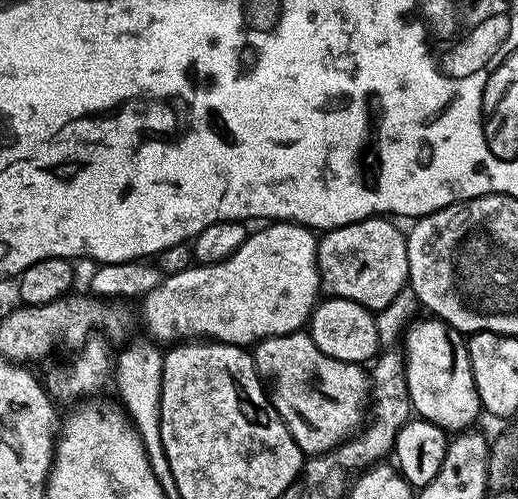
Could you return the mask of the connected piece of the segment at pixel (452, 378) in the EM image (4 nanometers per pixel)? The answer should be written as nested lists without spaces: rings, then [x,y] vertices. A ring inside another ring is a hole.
[[[433,316],[411,321],[404,330],[404,361],[408,396],[413,413],[447,432],[461,432],[475,425],[483,413],[476,392],[472,364],[466,347],[467,339],[459,330]]]

